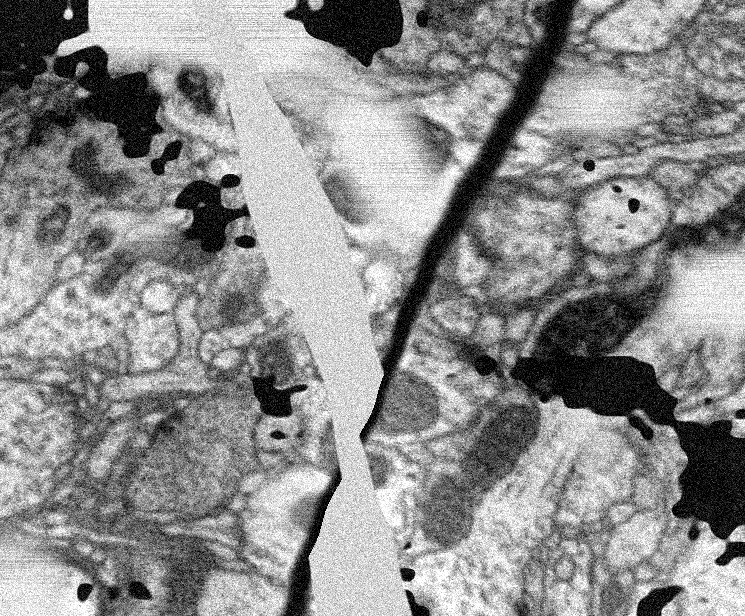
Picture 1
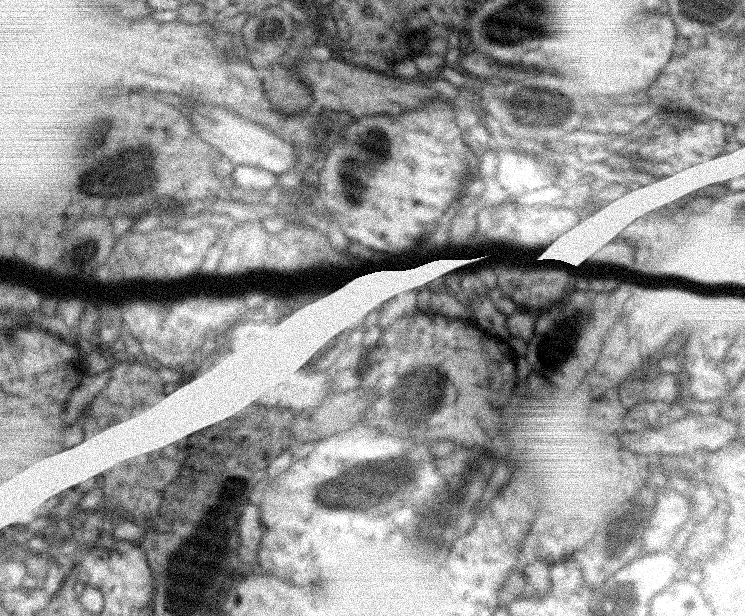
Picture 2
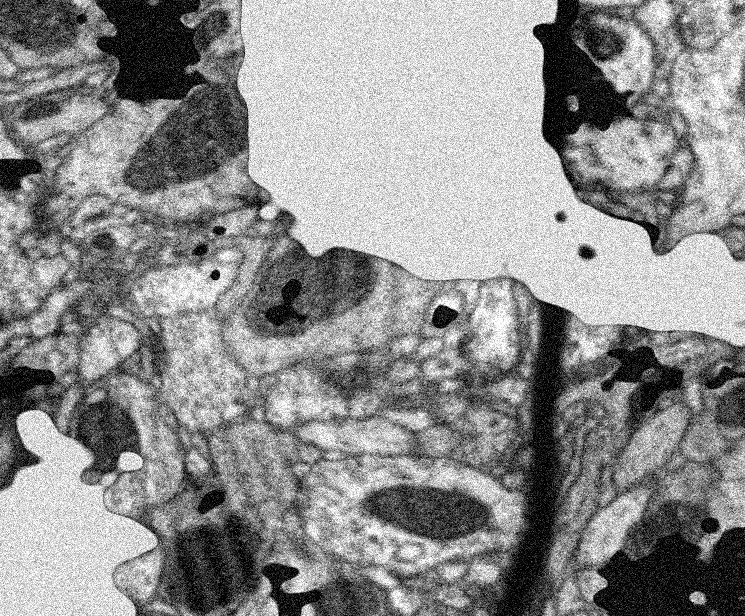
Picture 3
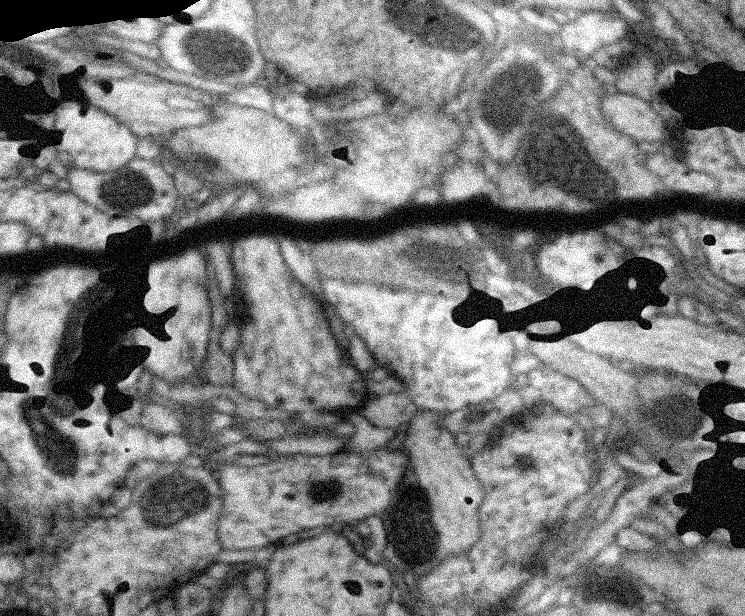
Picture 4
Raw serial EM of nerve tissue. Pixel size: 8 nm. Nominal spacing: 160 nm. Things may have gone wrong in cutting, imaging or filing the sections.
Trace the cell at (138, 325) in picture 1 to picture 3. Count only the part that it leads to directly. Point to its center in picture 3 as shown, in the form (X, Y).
(198, 385)

